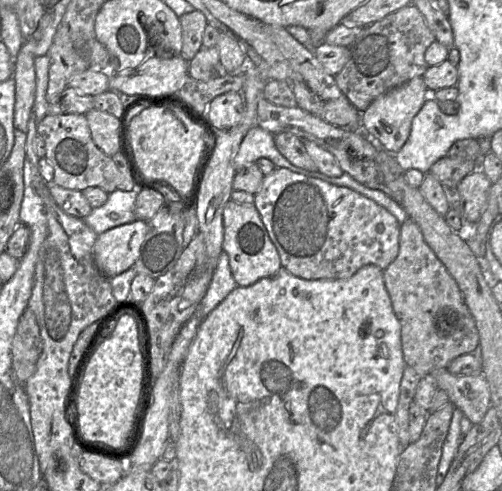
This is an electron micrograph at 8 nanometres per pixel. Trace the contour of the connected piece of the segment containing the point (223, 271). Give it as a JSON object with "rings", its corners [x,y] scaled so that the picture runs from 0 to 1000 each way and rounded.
{"rings":[[[442,509],[434,525],[416,587],[394,629],[394,640],[400,642],[400,656],[470,585],[472,576],[458,548],[454,517]]]}

